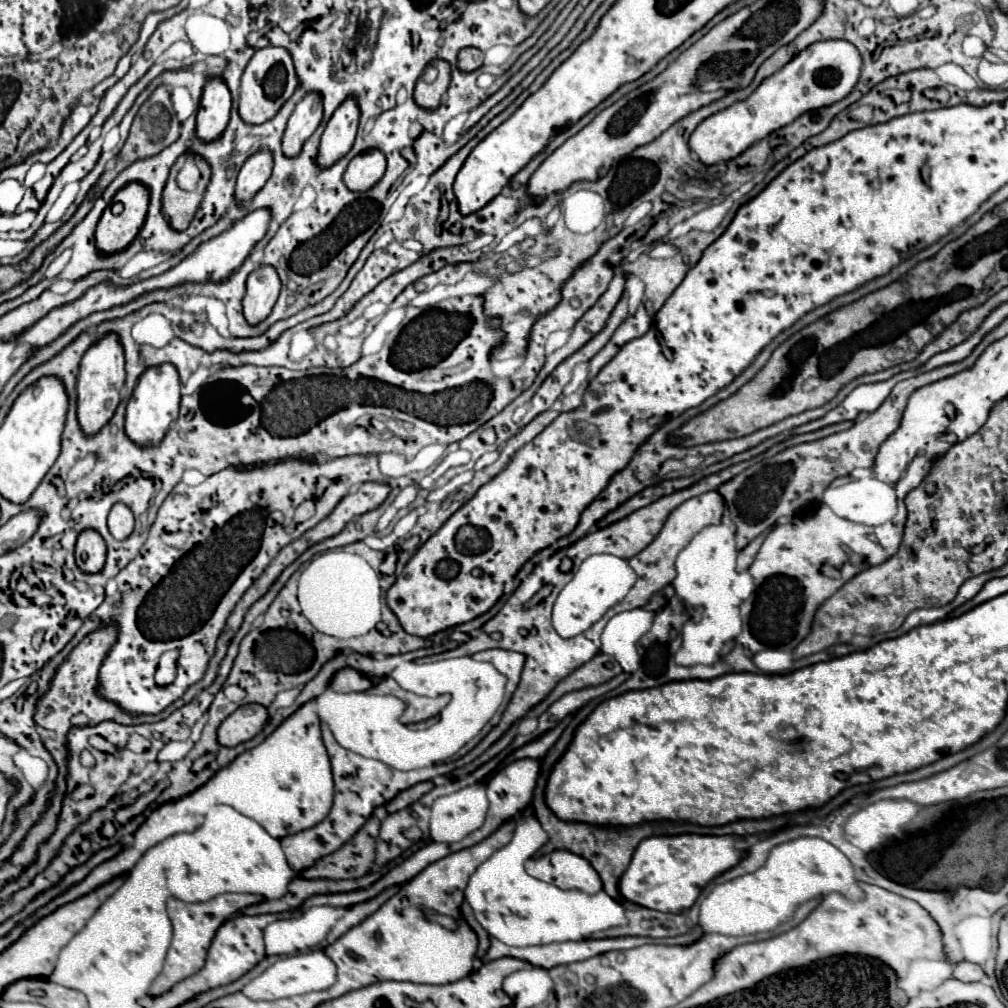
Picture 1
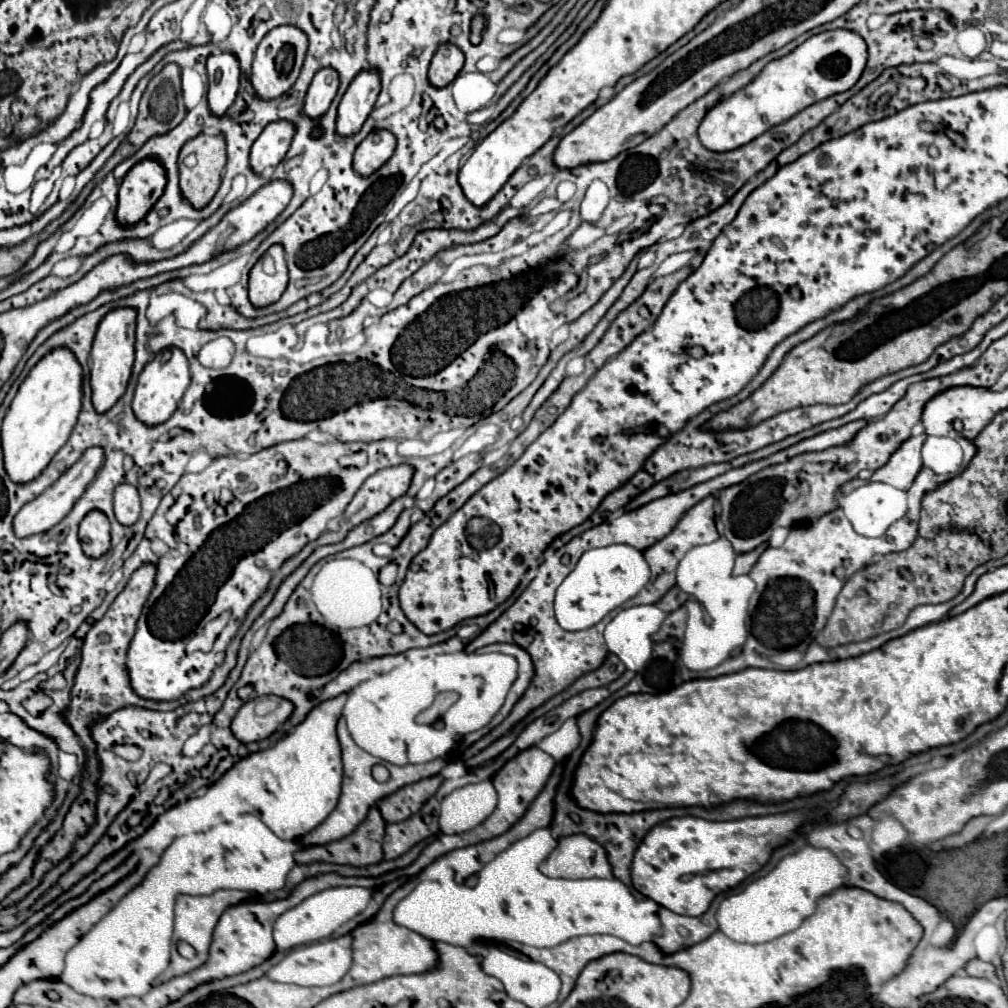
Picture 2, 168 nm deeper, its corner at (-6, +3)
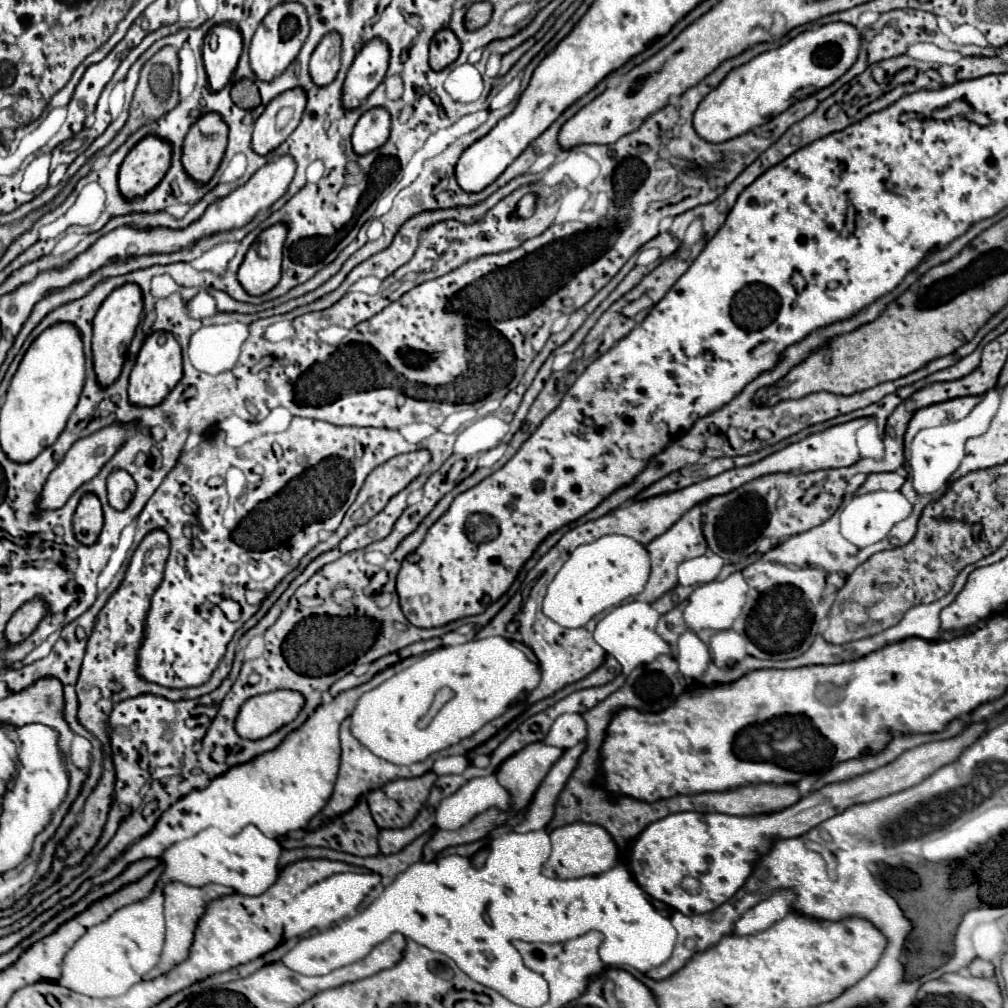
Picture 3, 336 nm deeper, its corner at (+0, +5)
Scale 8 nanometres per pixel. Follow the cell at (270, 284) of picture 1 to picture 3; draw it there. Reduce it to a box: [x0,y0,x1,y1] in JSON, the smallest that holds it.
[238,223,288,295]

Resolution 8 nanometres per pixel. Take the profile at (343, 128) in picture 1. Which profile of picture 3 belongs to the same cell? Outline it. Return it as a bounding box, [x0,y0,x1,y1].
[342,37,390,109]

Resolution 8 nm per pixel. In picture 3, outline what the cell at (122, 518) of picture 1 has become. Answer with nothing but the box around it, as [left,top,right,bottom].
[108,469,136,511]

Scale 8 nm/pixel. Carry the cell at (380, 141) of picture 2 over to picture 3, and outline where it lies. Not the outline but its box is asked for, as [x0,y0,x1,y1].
[352,107,390,155]

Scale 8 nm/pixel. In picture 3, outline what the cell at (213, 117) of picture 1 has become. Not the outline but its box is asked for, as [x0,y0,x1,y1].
[204,25,242,91]

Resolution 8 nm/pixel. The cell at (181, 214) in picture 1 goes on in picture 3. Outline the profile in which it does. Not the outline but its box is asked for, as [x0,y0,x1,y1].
[182,111,228,183]

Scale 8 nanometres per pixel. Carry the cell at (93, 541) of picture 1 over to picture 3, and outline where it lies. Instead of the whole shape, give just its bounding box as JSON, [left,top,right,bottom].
[74,493,104,545]

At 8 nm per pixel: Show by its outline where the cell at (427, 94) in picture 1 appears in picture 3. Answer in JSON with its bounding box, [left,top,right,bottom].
[430,29,460,71]

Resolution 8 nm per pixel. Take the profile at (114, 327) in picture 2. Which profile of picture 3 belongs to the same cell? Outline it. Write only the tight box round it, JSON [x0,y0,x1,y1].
[92,283,144,385]

